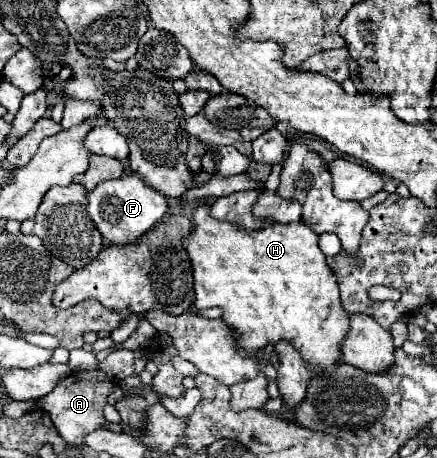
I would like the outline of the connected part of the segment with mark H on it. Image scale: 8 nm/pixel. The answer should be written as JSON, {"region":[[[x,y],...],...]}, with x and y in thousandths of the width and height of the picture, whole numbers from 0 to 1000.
{"region":[[[453,450],[444,459],[444,498],[435,507],[435,515],[421,524],[421,541],[430,546],[435,555],[435,568],[439,568],[439,585],[444,585],[444,638],[449,638],[449,659],[444,668],[453,677],[462,672],[508,672],[508,699],[513,707],[535,725],[535,747],[540,747],[540,764],[549,773],[558,773],[563,782],[572,777],[586,777],[600,760],[609,760],[613,751],[636,751],[641,742],[659,742],[664,751],[673,751],[673,760],[686,769],[691,786],[705,795],[705,803],[719,812],[719,817],[751,817],[760,808],[769,808],[778,782],[783,782],[783,769],[778,769],[778,755],[783,755],[783,742],[792,738],[787,729],[796,729],[796,681],[783,672],[783,659],[778,659],[778,638],[773,638],[773,611],[764,603],[764,594],[751,585],[746,576],[746,559],[732,550],[728,541],[728,511],[709,502],[709,493],[696,493],[691,485],[677,485],[677,489],[622,489],[604,502],[586,502],[586,507],[563,507],[563,502],[549,502],[531,489],[517,489],[517,485],[503,485],[503,480],[490,480],[481,472],[481,450]]]}

